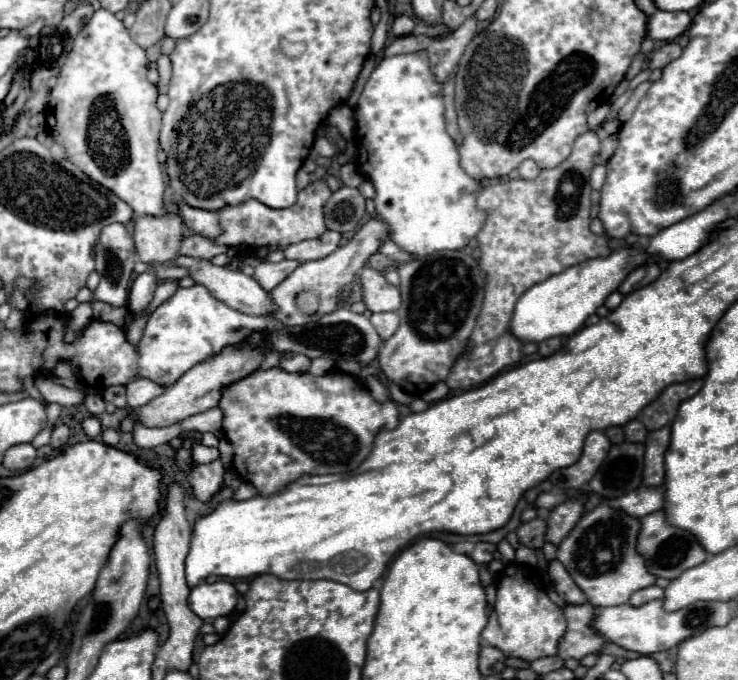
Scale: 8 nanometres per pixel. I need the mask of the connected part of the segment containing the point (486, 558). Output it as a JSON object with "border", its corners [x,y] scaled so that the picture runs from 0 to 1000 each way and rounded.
{"border":[[[648,797],[642,812],[637,815],[637,821],[645,826],[645,829],[661,829],[667,821],[669,821],[669,812],[672,812],[672,800],[664,800],[664,797]]]}

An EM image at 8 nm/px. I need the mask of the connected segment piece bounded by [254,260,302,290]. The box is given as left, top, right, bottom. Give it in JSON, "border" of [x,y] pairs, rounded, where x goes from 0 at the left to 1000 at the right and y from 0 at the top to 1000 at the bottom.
{"border":[[[382,382],[377,388],[369,388],[369,385],[352,385],[347,391],[347,400],[344,400],[344,409],[355,418],[355,424],[360,426],[371,426],[379,415],[385,415],[396,397],[401,397],[404,391],[409,391],[409,385],[396,385],[396,382]]]}

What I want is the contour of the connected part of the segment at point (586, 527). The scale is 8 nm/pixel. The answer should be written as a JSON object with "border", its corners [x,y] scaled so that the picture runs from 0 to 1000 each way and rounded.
{"border":[[[816,735],[805,750],[794,753],[775,782],[756,803],[756,824],[775,844],[778,856],[791,868],[797,885],[810,894],[848,888],[862,868],[878,865],[889,856],[886,844],[878,844],[873,821],[862,809],[862,791],[867,785],[867,762],[856,762],[840,747]]]}

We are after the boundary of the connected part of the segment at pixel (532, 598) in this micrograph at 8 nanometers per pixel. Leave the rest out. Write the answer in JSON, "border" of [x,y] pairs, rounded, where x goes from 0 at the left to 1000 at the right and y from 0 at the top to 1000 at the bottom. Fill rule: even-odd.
{"border":[[[694,829],[686,835],[680,853],[675,856],[675,874],[669,897],[664,900],[664,915],[653,929],[653,938],[680,956],[688,968],[707,968],[721,974],[726,968],[753,965],[753,944],[759,944],[759,932],[764,932],[764,903],[762,897],[740,876],[740,871],[718,853],[710,841],[705,844],[705,829]]]}

